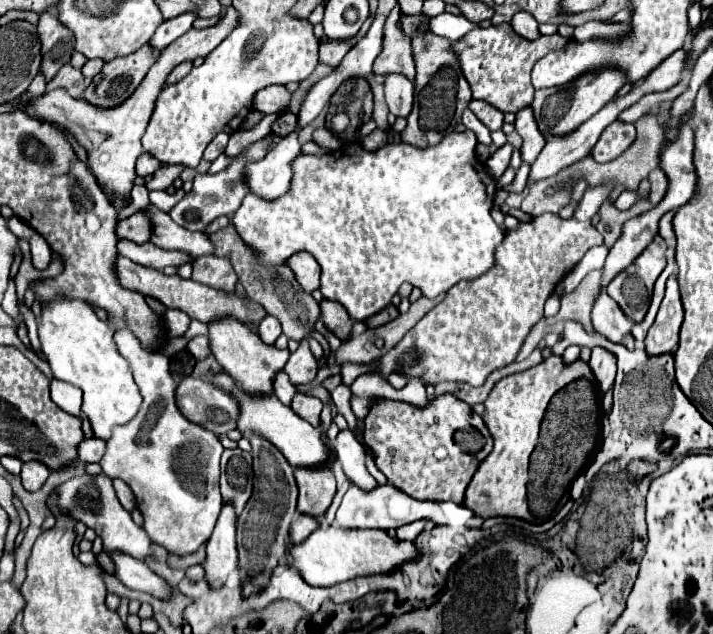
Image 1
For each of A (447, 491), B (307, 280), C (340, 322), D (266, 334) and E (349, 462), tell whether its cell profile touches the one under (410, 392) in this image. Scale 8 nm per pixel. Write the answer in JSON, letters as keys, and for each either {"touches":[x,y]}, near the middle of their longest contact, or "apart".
{"A":{"touches":[412,404]},"B":"apart","C":"apart","D":"apart","E":"apart"}

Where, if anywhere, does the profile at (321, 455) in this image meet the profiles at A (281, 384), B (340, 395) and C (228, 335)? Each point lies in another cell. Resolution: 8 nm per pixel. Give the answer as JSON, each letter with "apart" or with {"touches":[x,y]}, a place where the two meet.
{"A":{"touches":[280,401]},"B":"apart","C":{"touches":[237,386]}}

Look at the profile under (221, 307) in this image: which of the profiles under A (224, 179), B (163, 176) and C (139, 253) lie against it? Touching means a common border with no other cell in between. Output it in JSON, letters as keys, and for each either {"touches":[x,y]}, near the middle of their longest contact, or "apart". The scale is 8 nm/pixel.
{"A":"apart","B":"apart","C":{"touches":[138,263]}}

